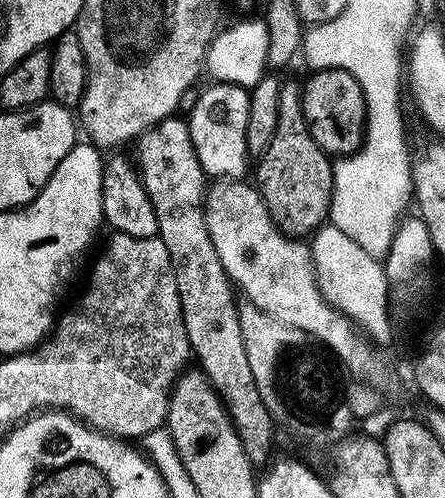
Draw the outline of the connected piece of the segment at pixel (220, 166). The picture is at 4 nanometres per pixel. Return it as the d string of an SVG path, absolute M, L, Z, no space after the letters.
M221 83L210 84L208 90L192 105L192 114L186 120L198 163L202 163L205 174L212 179L240 179L248 169L248 108L252 101L248 98L249 90L240 85Z

